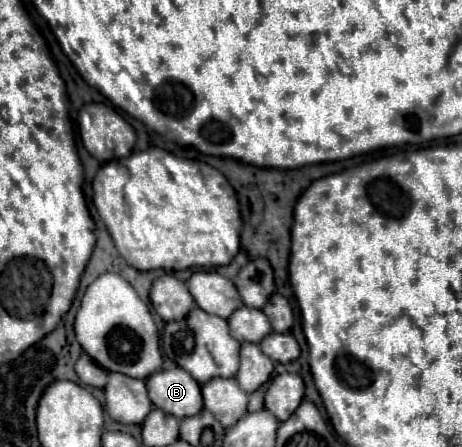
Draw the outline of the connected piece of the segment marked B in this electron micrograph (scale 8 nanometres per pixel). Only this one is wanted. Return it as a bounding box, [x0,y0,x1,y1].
[147,367,203,417]

